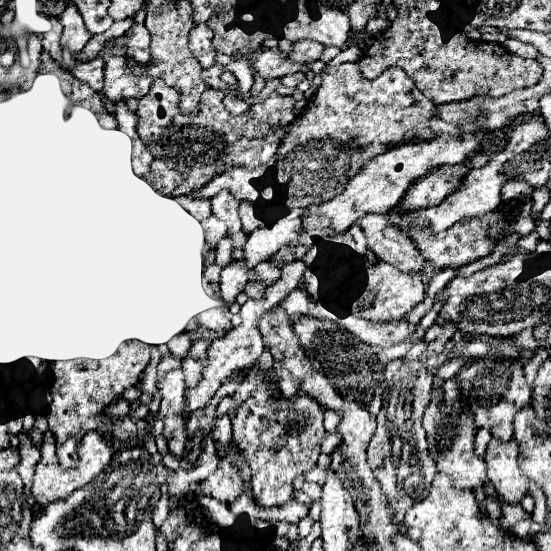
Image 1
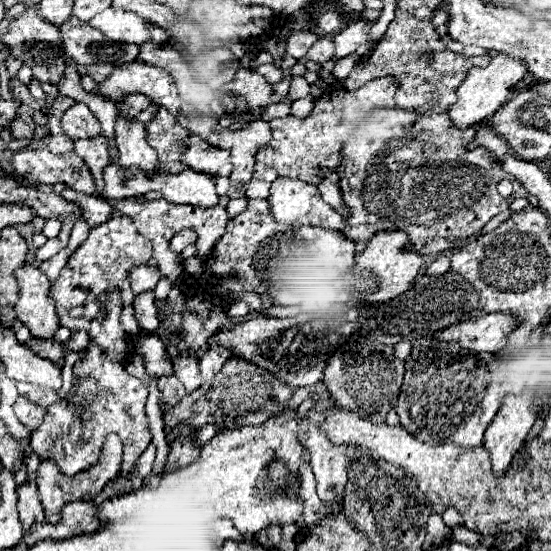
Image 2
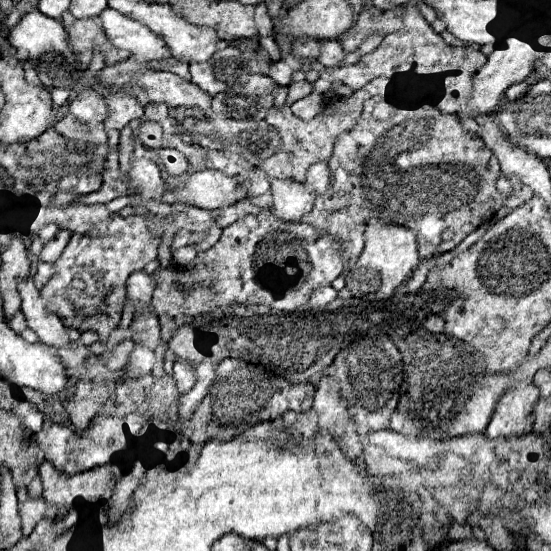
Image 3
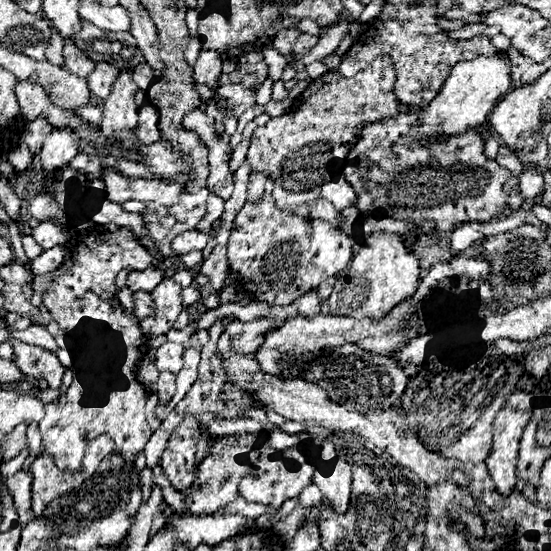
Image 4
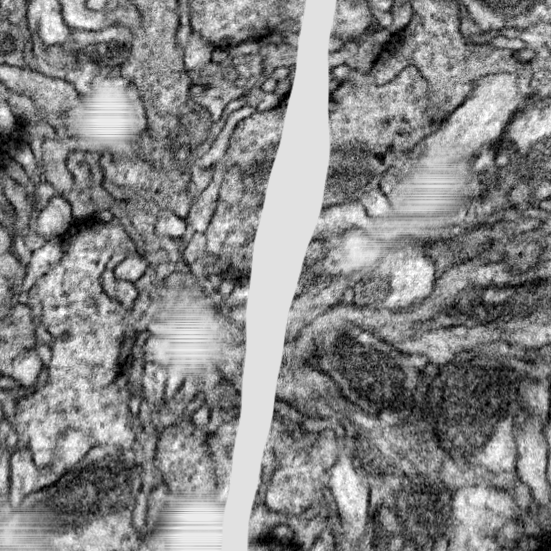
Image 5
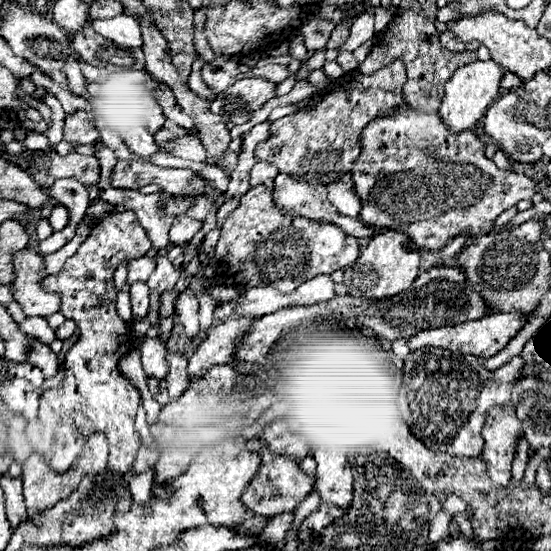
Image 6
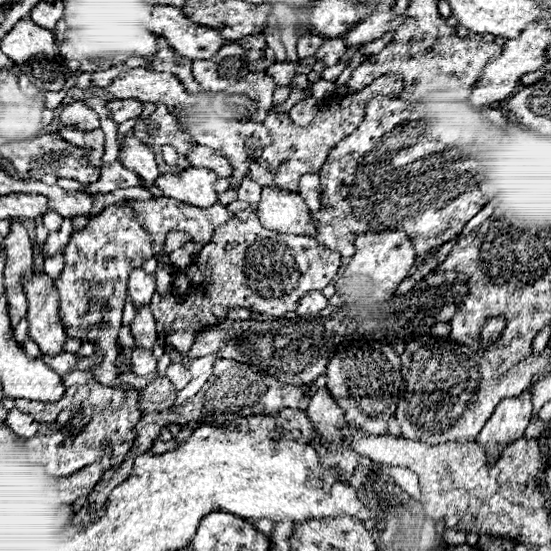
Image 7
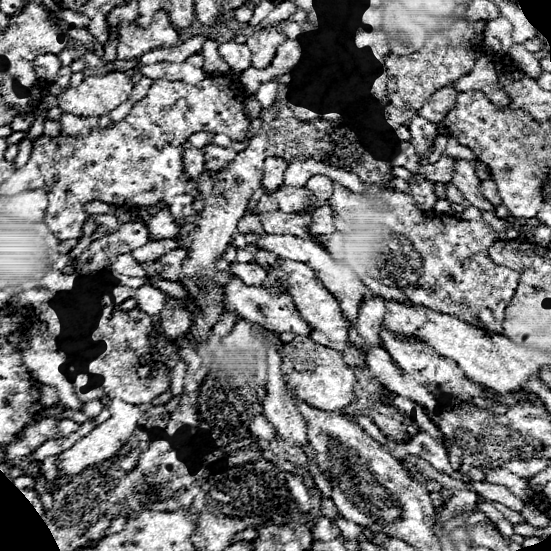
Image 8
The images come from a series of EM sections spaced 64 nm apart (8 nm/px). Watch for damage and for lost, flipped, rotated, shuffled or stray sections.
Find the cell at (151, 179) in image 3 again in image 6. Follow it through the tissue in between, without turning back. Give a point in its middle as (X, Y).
(139, 142)

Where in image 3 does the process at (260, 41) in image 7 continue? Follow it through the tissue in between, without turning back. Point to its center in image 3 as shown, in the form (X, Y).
(191, 44)

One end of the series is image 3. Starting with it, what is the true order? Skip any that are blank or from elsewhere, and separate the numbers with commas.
3, 7, 2, 6, 4, 5, 8, 1

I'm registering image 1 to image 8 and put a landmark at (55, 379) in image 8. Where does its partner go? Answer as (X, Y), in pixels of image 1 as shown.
(257, 519)

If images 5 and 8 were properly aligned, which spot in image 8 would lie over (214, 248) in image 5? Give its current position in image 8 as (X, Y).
(272, 229)

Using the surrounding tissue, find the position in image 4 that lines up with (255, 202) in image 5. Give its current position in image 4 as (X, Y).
(279, 210)

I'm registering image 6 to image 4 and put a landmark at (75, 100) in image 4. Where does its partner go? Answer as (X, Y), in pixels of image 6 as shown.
(87, 101)

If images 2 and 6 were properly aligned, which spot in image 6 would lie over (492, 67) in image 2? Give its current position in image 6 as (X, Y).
(477, 66)

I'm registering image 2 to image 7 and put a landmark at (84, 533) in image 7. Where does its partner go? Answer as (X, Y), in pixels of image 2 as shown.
(97, 535)

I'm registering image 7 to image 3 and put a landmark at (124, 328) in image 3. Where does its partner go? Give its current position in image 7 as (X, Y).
(123, 336)

